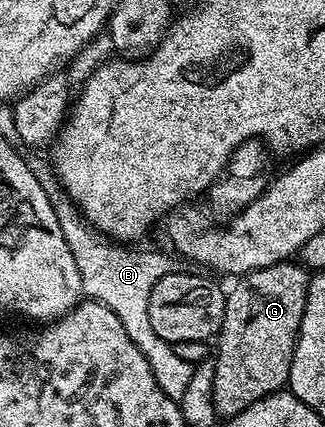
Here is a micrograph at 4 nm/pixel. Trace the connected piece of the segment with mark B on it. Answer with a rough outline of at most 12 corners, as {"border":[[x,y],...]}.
{"border":[[27,163],[48,193],[83,296],[108,305],[178,401],[195,364],[148,318],[168,254],[101,239],[53,166]]}

